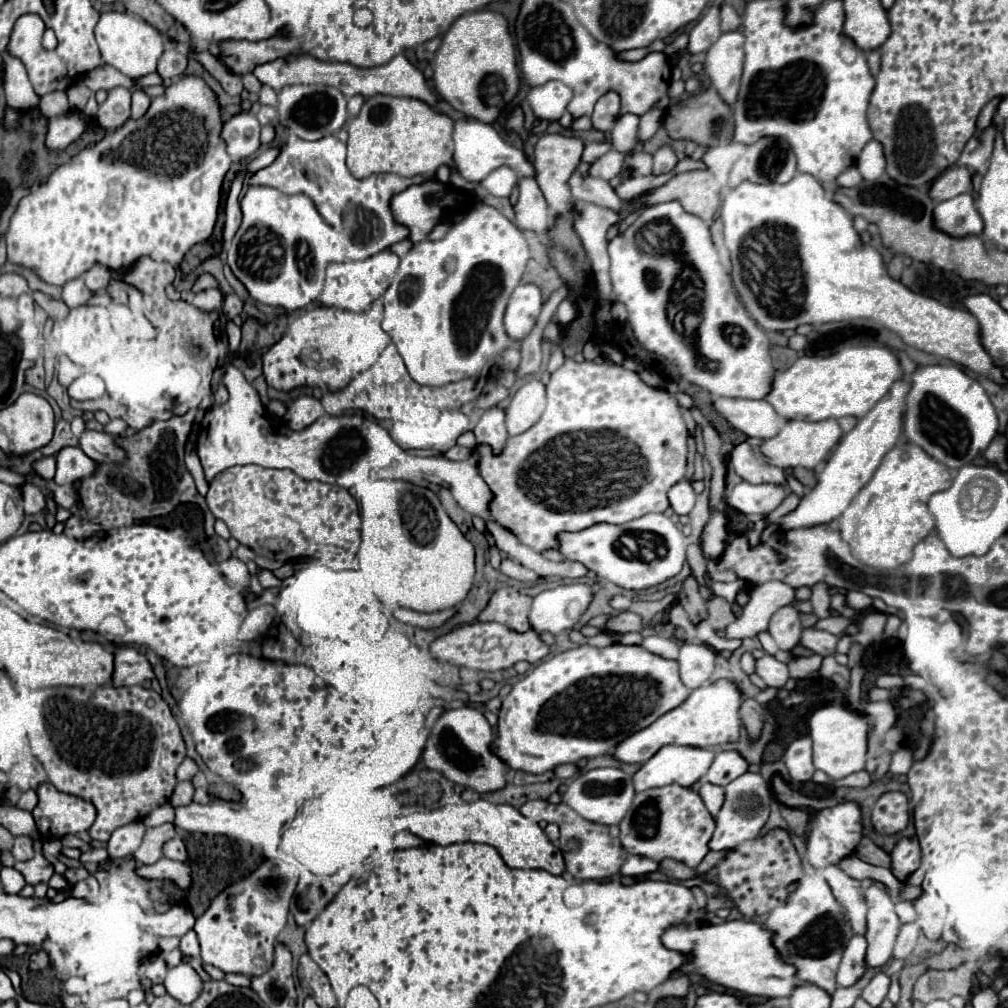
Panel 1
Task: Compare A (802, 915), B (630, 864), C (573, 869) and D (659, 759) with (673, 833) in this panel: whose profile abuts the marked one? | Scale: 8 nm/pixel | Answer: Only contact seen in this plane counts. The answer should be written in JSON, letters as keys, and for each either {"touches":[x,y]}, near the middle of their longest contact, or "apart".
{"A":"apart","B":{"touches":[645,856]},"C":{"touches":[620,840]},"D":{"touches":[666,785]}}

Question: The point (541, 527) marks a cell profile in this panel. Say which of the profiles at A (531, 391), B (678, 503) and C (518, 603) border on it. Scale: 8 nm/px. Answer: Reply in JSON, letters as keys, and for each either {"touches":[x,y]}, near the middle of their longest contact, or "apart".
{"A":{"touches":[527,429]},"B":{"touches":[668,490]},"C":"apart"}

